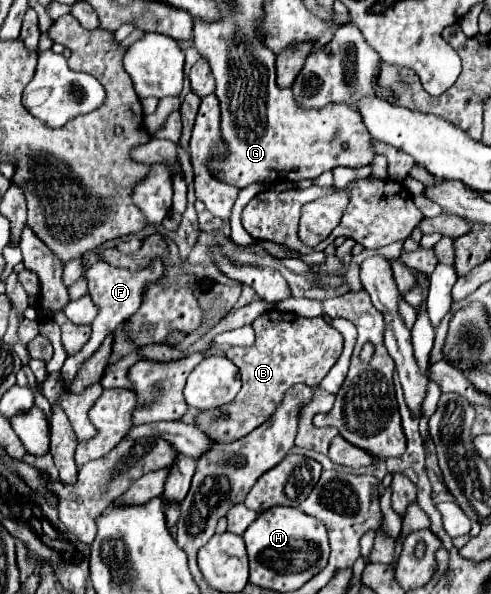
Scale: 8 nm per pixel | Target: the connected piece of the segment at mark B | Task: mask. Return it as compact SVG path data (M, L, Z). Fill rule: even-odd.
M276 310L260 314L252 328L256 332L256 342L252 348L230 348L226 356L238 366L242 387L238 396L214 410L202 410L194 418L194 426L200 428L208 438L216 442L232 442L250 434L254 428L264 424L274 408L280 404L284 390L292 384L318 384L342 354L344 340L338 330L334 330L322 316L304 318L294 312L282 316Z

